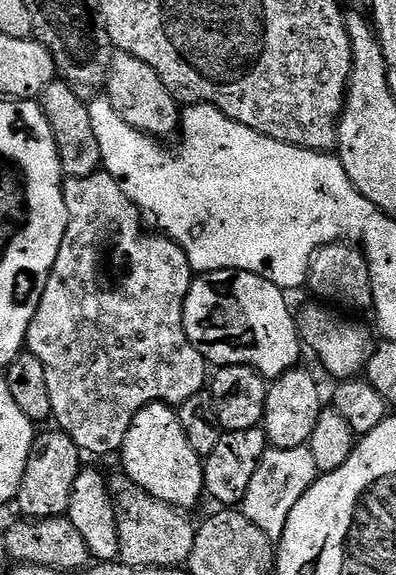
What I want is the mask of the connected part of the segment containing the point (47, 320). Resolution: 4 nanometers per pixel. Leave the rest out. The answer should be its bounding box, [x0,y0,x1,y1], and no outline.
[27,171,210,454]

